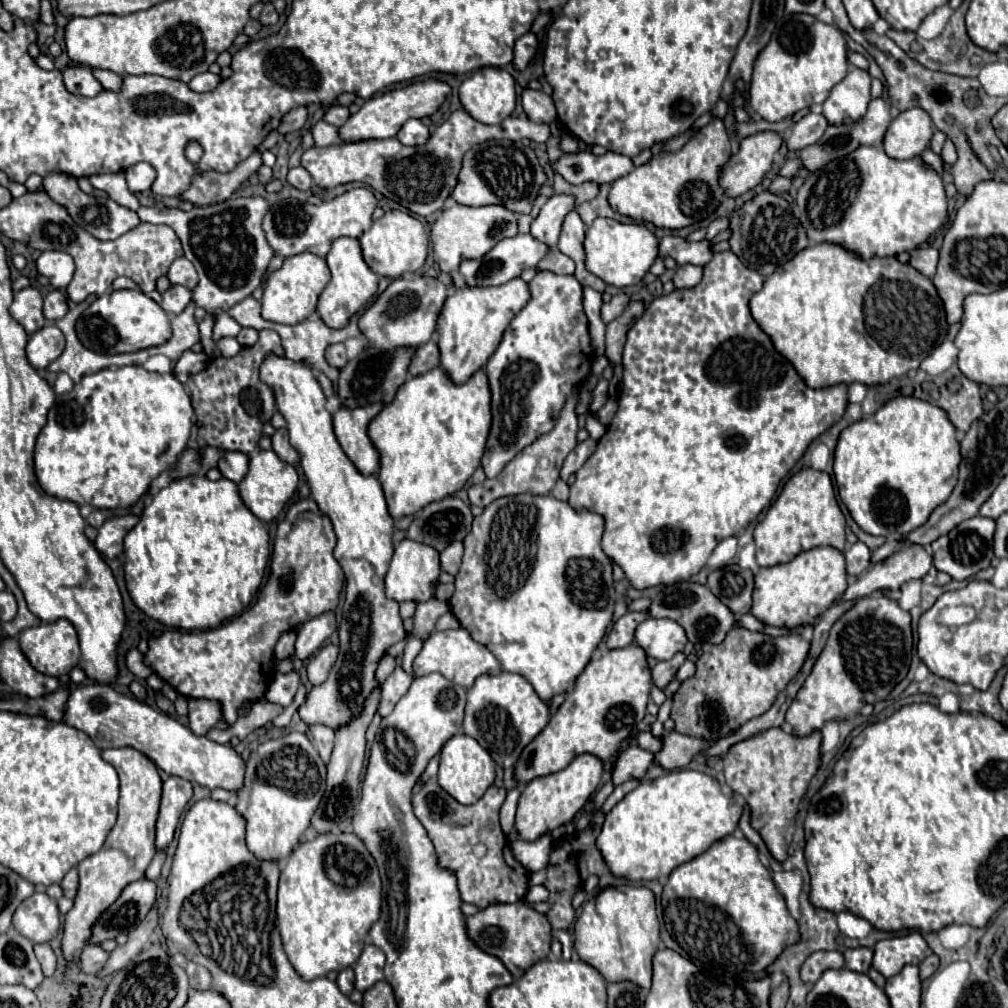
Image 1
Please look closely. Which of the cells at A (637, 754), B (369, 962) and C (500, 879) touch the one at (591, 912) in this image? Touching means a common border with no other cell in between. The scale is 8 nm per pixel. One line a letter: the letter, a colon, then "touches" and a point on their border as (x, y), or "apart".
A: apart
B: apart
C: apart

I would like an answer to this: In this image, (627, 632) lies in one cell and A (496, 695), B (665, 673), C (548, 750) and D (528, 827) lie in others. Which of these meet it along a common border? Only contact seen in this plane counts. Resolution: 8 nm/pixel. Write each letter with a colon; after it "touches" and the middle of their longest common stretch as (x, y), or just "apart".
A: apart
B: apart
C: touches (618, 648)
D: apart

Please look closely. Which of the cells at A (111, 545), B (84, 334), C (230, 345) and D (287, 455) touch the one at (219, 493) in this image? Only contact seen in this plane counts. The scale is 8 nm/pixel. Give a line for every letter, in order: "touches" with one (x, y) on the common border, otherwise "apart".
A: touches (126, 535)
B: apart
C: apart
D: apart

